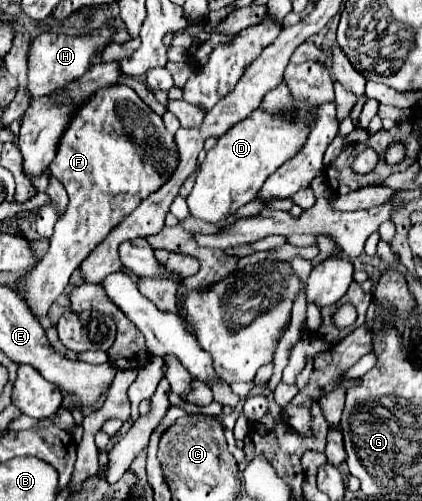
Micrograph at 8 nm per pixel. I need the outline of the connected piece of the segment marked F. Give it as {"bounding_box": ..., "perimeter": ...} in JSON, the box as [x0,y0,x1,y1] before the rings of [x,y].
{"bounding_box":[16,84,176,318],"perimeter":[[[114,84],[96,90],[96,94],[74,112],[60,138],[56,158],[50,164],[50,174],[64,184],[70,196],[68,210],[54,226],[48,254],[36,268],[20,278],[16,286],[16,292],[28,302],[36,318],[48,314],[80,262],[114,226],[170,178],[176,164],[174,136],[164,128],[162,118],[144,106],[132,88]]]}

